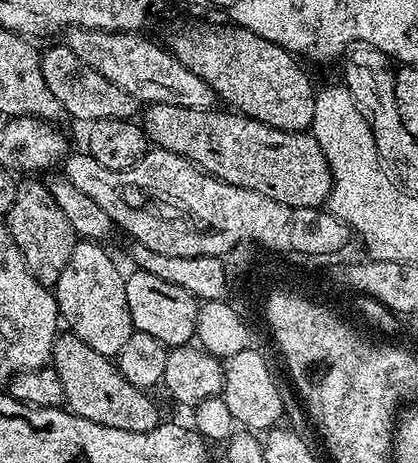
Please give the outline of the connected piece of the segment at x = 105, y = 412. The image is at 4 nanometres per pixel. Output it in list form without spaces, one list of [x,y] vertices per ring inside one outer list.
[[[71,332],[59,335],[52,349],[51,365],[64,385],[64,406],[72,413],[106,428],[122,428],[125,432],[150,432],[160,425],[160,410],[147,398],[141,387],[127,382],[119,365],[109,355],[94,352],[90,344],[82,344]]]

